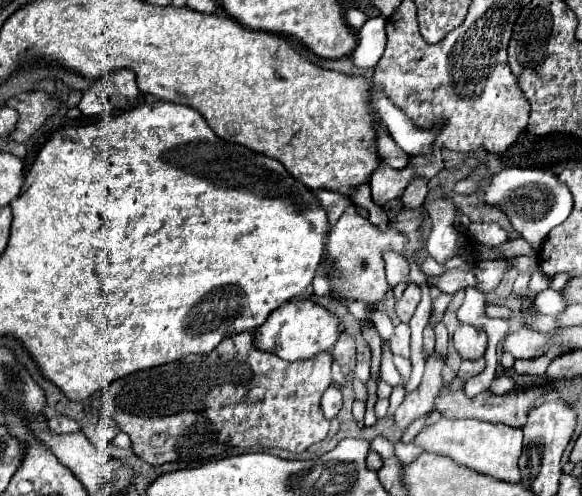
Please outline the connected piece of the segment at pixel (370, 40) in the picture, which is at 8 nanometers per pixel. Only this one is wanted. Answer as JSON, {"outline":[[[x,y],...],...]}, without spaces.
{"outline":[[[369,18],[361,30],[357,30],[359,42],[351,54],[351,60],[359,68],[377,66],[385,50],[385,18]]]}

